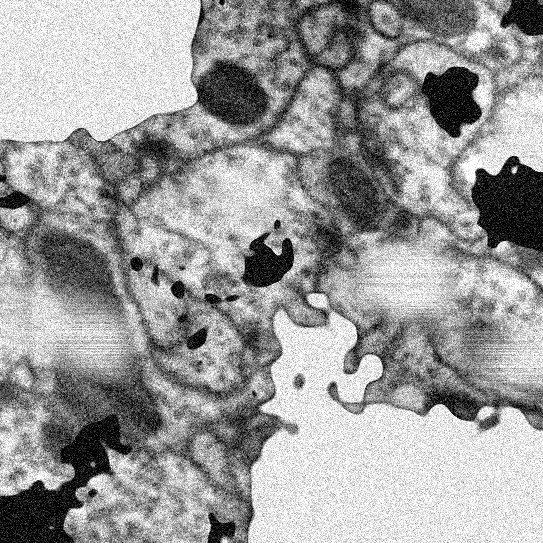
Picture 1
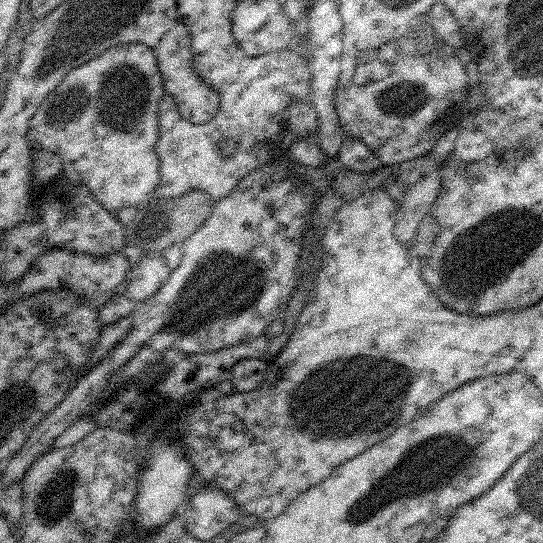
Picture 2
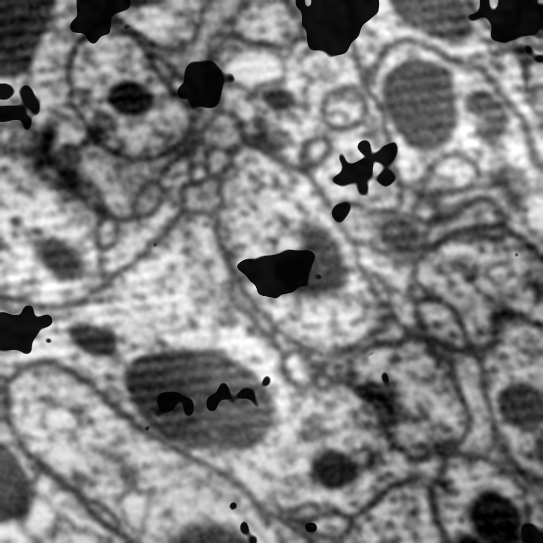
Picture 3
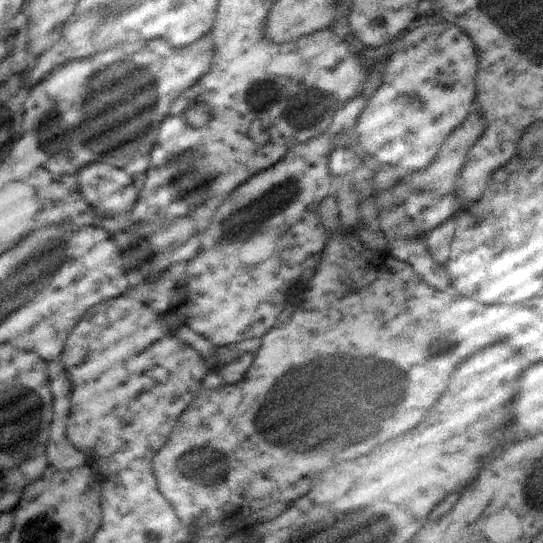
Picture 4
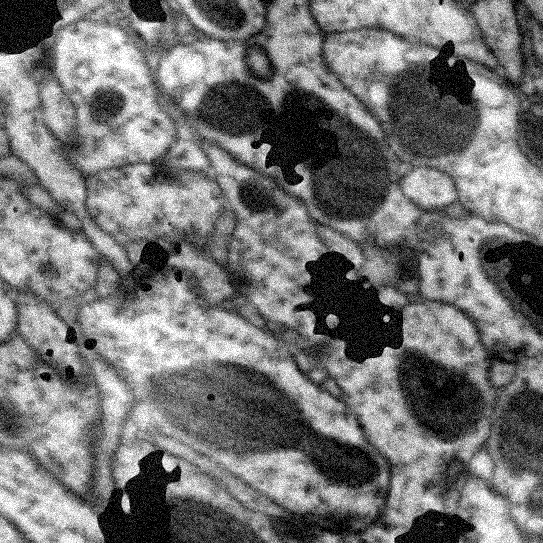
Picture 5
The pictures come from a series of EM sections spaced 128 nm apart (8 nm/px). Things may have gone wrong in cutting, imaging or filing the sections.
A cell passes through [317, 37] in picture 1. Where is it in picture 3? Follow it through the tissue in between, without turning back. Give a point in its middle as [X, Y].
[266, 21]

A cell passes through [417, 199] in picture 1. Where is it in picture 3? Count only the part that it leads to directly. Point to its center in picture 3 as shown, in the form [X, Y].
[434, 109]

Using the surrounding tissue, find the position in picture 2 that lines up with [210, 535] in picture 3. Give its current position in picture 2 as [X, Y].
[332, 535]

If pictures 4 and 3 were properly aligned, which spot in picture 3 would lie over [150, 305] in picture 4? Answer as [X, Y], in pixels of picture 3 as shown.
[392, 305]

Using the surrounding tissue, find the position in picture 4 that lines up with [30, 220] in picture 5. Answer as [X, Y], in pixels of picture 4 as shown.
[512, 220]

